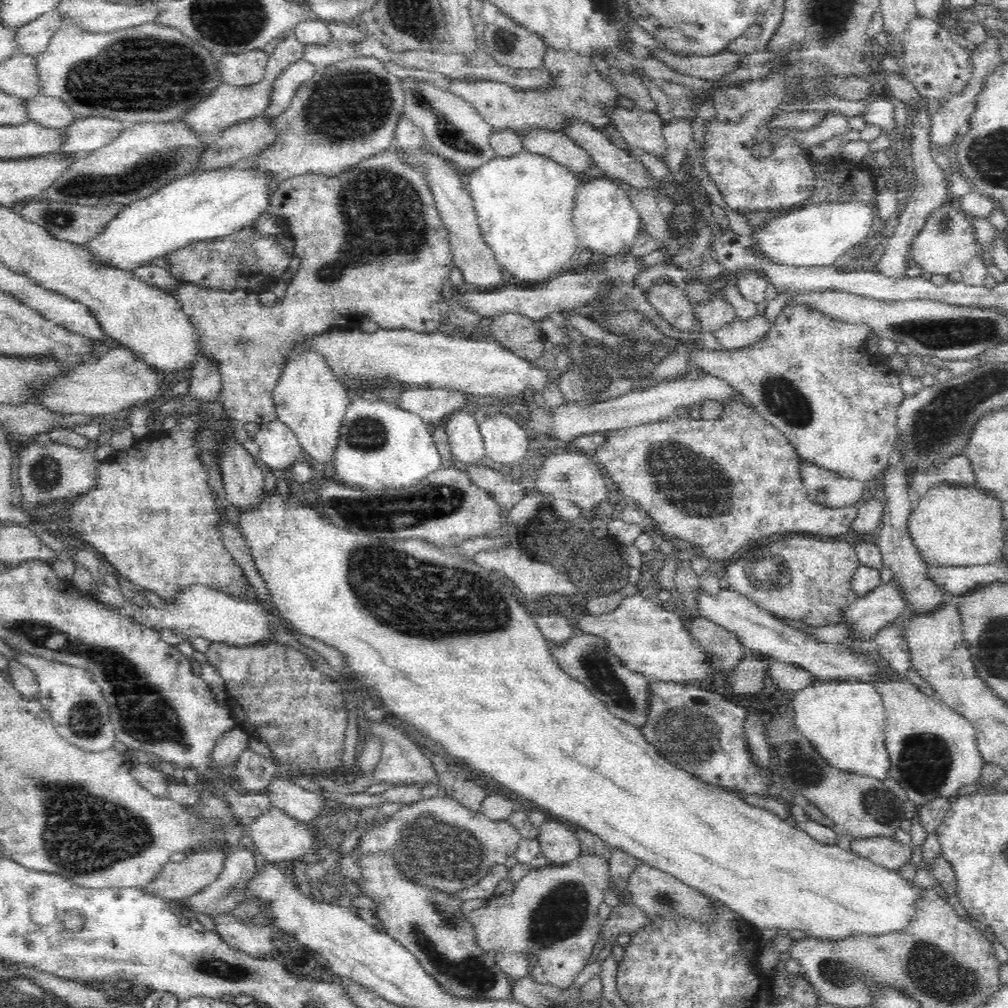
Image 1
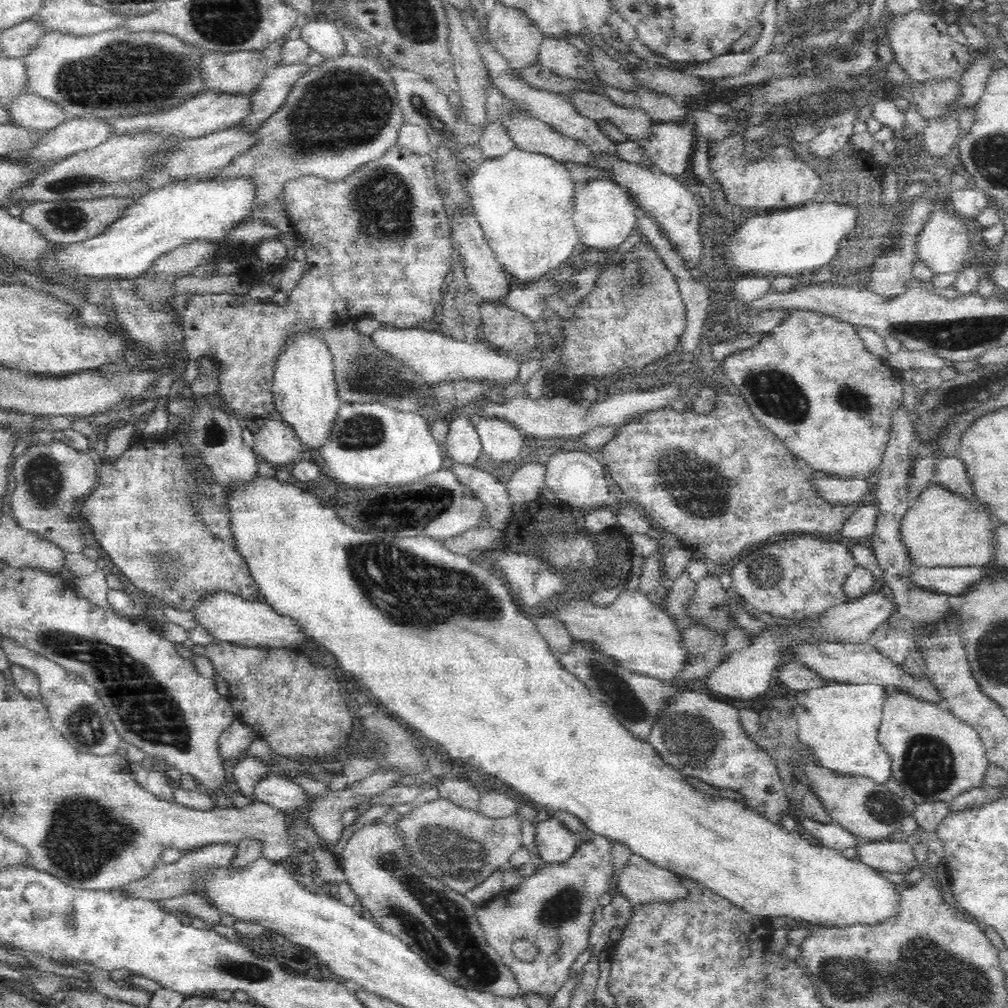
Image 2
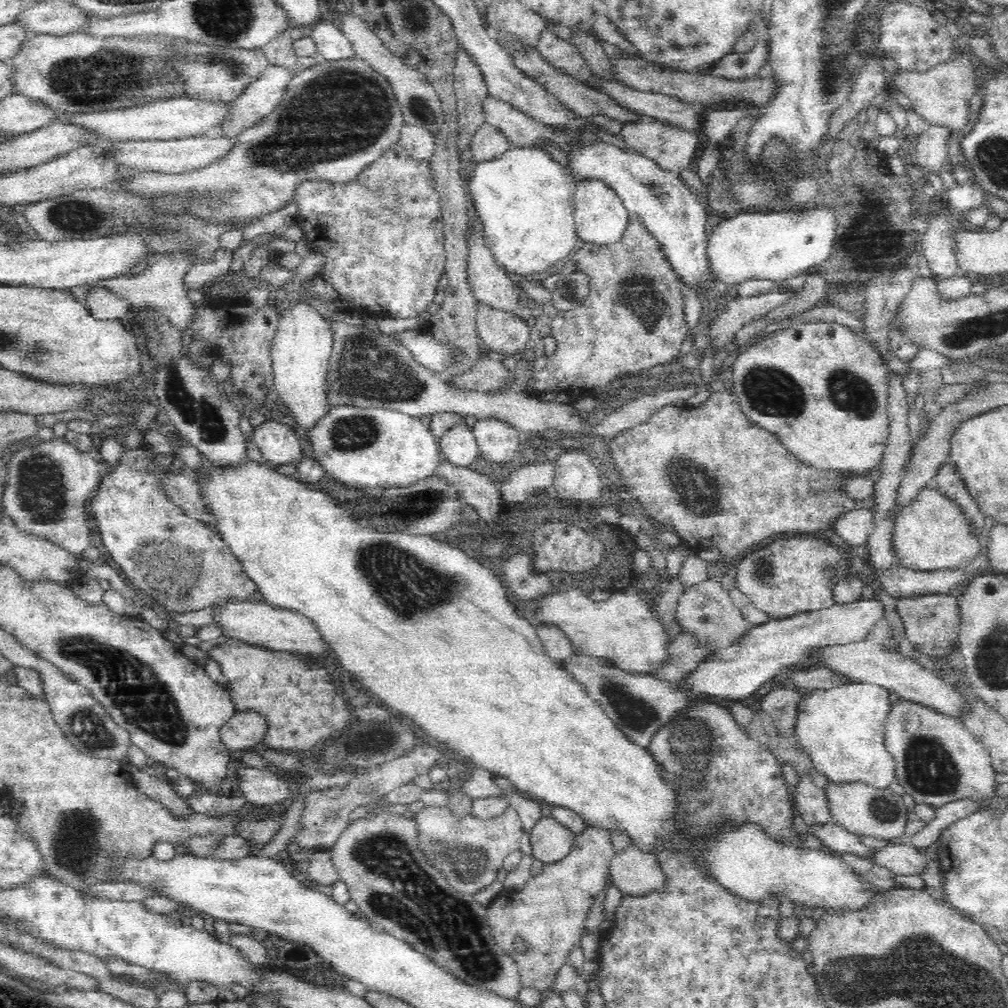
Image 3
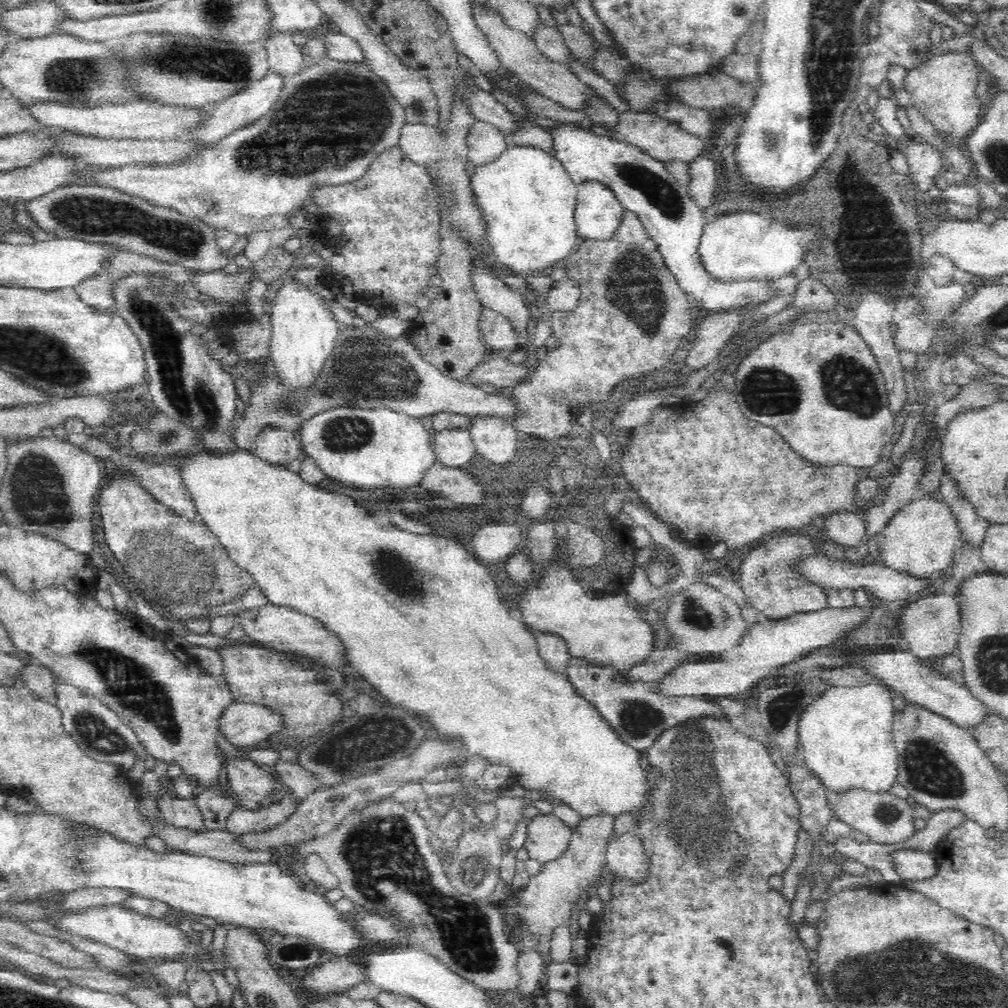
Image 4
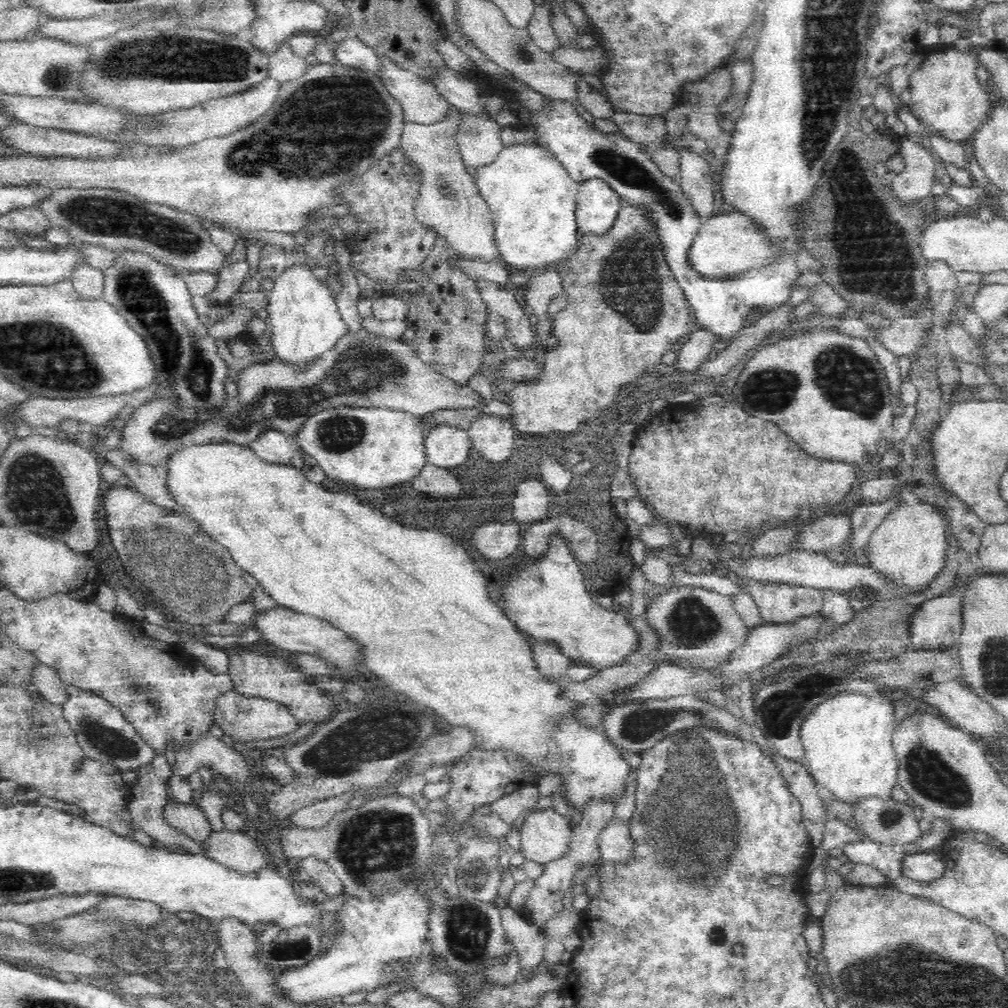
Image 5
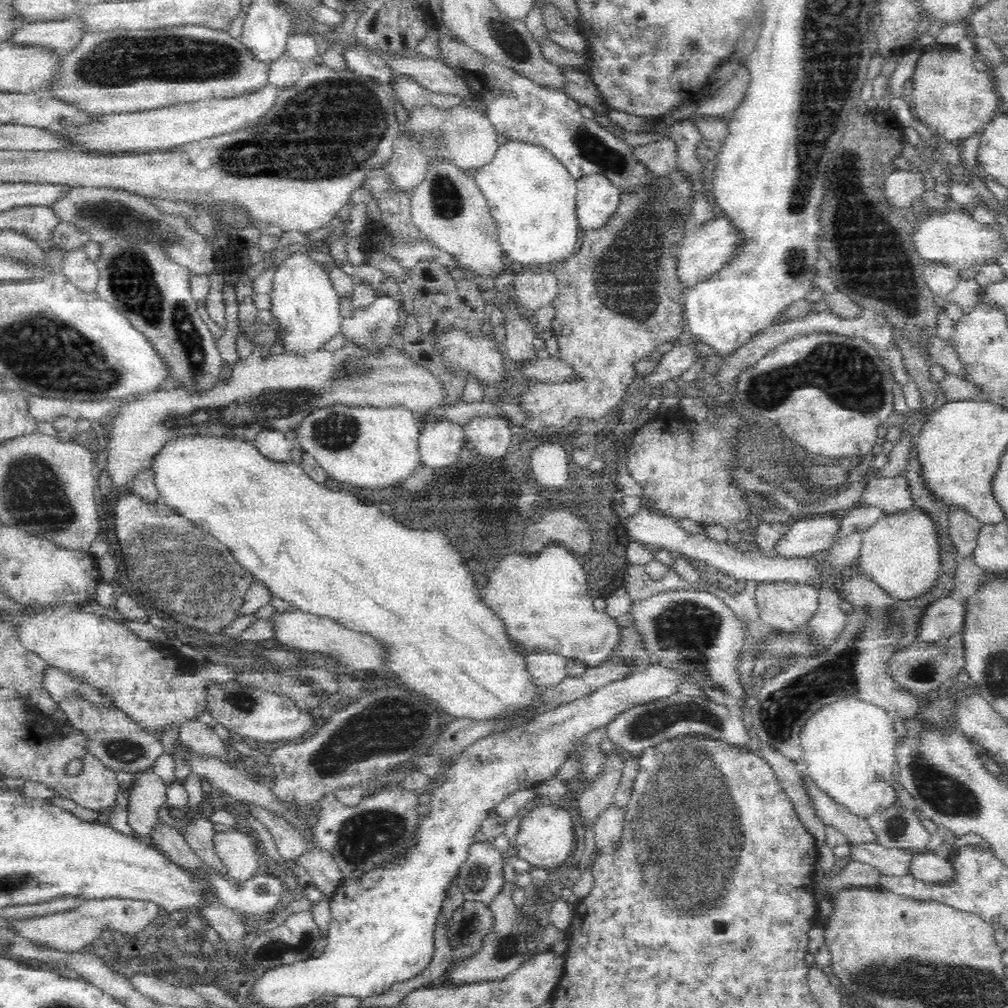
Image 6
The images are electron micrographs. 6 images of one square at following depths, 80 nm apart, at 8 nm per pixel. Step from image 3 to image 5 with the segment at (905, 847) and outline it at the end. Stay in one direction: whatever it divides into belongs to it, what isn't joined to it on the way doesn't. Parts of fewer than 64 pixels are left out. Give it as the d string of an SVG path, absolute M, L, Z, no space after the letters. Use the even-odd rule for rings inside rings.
M938 851L910 854L902 862L902 875L920 882L932 882L942 878L946 872L946 863Z

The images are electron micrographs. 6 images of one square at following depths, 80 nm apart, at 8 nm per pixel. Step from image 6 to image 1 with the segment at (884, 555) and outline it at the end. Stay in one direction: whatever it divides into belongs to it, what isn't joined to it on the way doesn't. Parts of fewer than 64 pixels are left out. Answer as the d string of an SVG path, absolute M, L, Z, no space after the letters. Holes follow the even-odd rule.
M947 483L934 485L920 498L914 498L915 505L907 520L907 534L919 558L926 566L978 566L1003 560L1003 527L1004 520L1001 514L999 500L991 498L987 492L979 488L964 488Z

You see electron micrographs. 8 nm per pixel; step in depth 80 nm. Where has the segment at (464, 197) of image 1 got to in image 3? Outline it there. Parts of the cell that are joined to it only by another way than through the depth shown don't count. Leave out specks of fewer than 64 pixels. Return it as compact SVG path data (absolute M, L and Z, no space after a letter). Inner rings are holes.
M477 230L468 232L468 251L470 251L470 254L468 254L468 280L479 302L487 304L490 308L509 312L527 322L531 317L531 311L522 303L516 282L512 281L506 275L506 271L496 264L492 251L485 244L483 234Z

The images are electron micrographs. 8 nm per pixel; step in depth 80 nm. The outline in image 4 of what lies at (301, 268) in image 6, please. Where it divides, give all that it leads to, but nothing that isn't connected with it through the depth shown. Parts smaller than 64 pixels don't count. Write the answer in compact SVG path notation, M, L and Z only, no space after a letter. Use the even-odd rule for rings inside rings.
M287 276L276 291L276 298L269 311L271 339L270 363L278 369L282 383L307 387L322 368L326 357L334 350L342 330L328 299L294 276Z

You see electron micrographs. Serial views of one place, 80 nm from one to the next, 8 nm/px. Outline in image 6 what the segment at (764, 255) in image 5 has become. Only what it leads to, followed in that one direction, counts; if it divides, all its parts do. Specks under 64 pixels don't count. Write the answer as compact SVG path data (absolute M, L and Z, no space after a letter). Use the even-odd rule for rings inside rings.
M716 216L716 218L704 222L702 226L691 225L686 233L686 238L679 246L677 254L677 266L675 275L678 276L677 283L679 288L686 290L692 288L696 284L700 284L706 277L712 276L714 272L718 272L726 260L730 260L733 256L733 248L741 241L733 228L730 228L729 220L726 217Z

